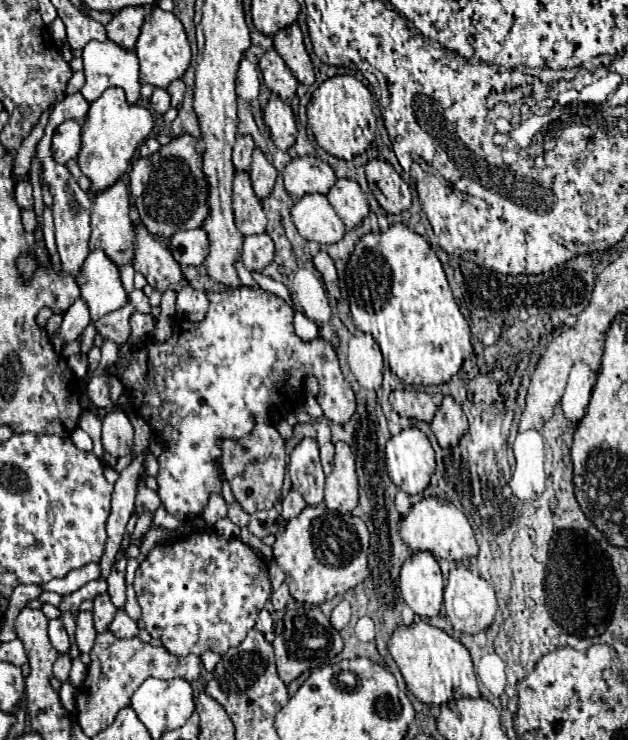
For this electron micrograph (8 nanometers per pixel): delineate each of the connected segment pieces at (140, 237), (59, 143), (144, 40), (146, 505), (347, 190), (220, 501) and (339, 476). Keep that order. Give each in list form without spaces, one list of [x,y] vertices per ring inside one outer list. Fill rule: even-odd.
[[[144,225],[136,227],[134,269],[140,271],[146,277],[148,285],[160,293],[166,293],[170,289],[180,293],[186,283],[182,269],[174,261],[172,253],[158,239],[154,239]]]
[[[64,121],[52,137],[52,153],[58,163],[76,158],[80,151],[80,125],[78,121]]]
[[[146,7],[144,25],[136,41],[136,55],[140,61],[140,81],[166,89],[172,81],[182,79],[190,65],[190,43],[180,19],[160,7]]]
[[[138,487],[138,495],[136,495],[136,513],[144,513],[144,511],[156,511],[160,507],[160,497],[156,491],[146,489],[146,487]]]
[[[338,179],[330,191],[326,193],[330,205],[338,213],[338,217],[344,221],[346,229],[352,229],[362,223],[362,219],[368,215],[368,201],[362,193],[360,185],[354,179]]]
[[[212,493],[208,503],[204,505],[204,511],[202,511],[202,519],[206,521],[206,525],[214,525],[218,519],[226,517],[226,501],[222,497],[222,493]]]
[[[336,443],[334,469],[326,477],[324,505],[338,513],[350,513],[358,505],[358,477],[354,457],[350,447],[344,443]]]

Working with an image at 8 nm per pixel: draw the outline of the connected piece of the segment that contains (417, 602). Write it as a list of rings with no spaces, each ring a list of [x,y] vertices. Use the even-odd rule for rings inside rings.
[[[430,551],[412,553],[400,569],[400,591],[406,605],[418,617],[432,617],[442,611],[442,575]]]

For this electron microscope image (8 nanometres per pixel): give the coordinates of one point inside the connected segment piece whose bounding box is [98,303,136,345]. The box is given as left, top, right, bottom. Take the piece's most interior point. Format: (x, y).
(115, 326)

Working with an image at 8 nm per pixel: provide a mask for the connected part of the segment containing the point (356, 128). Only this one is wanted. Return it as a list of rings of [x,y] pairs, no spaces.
[[[334,75],[312,93],[310,103],[306,107],[308,127],[324,151],[348,161],[370,147],[376,135],[376,117],[372,111],[372,93],[362,81],[352,75]]]

